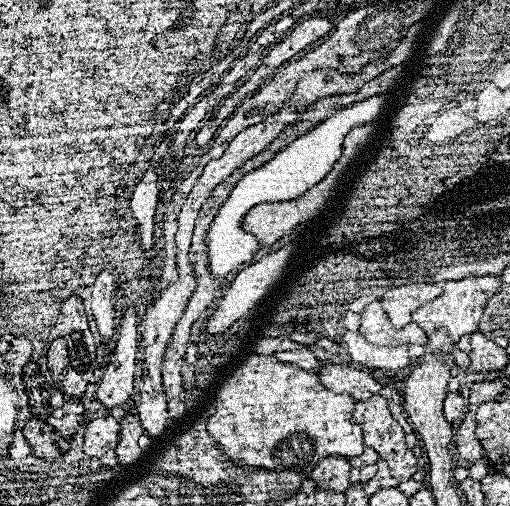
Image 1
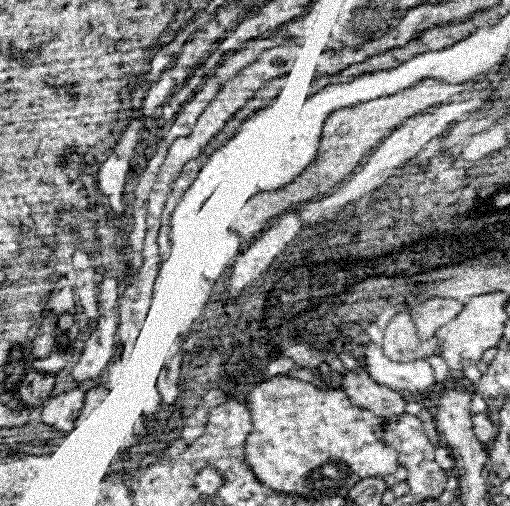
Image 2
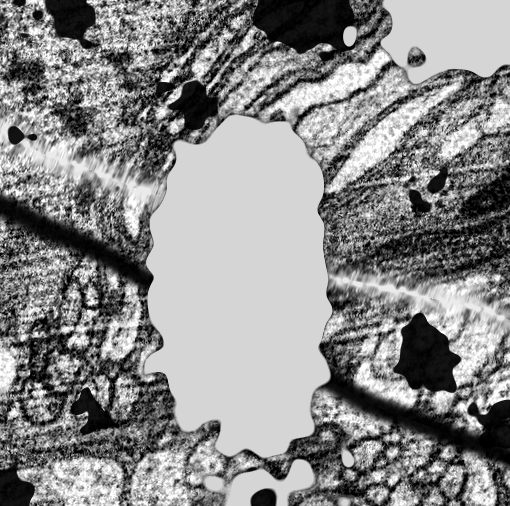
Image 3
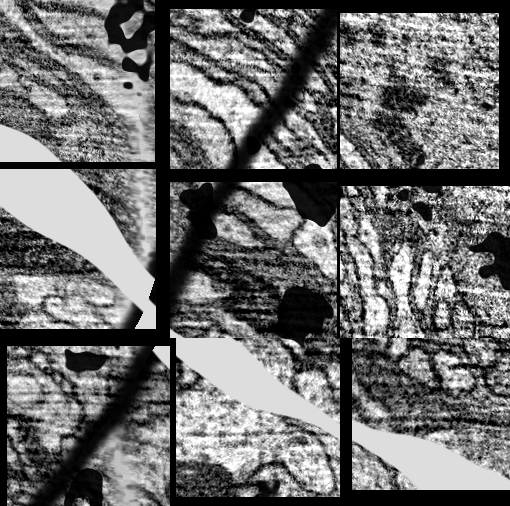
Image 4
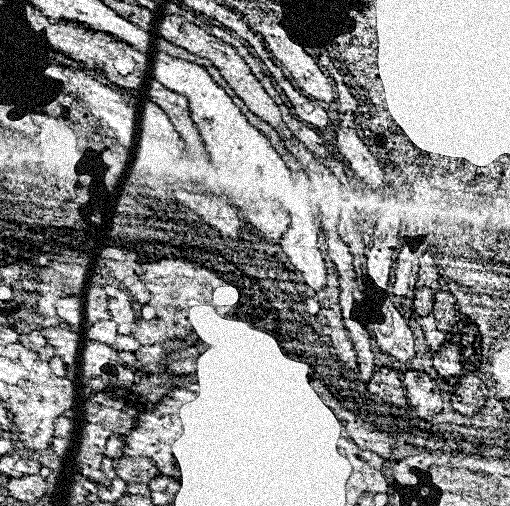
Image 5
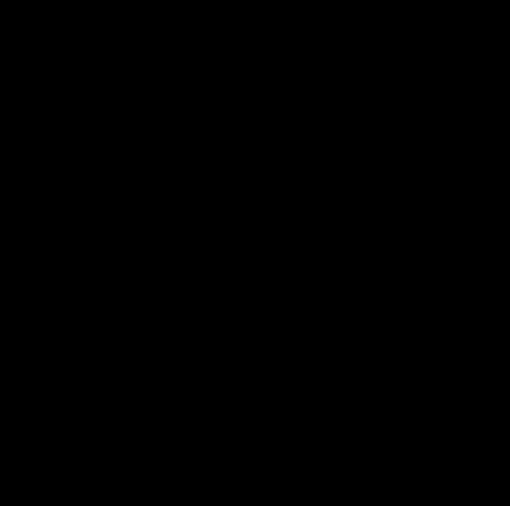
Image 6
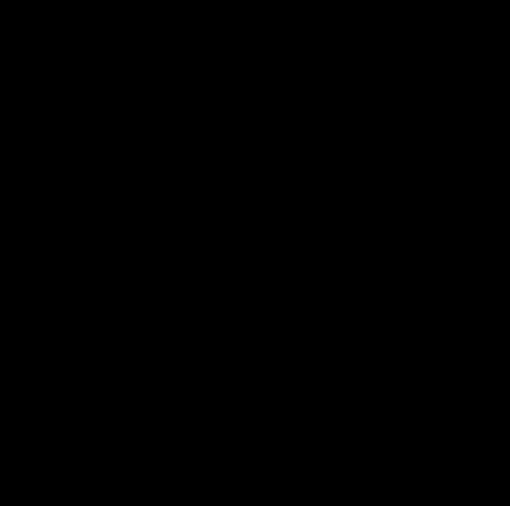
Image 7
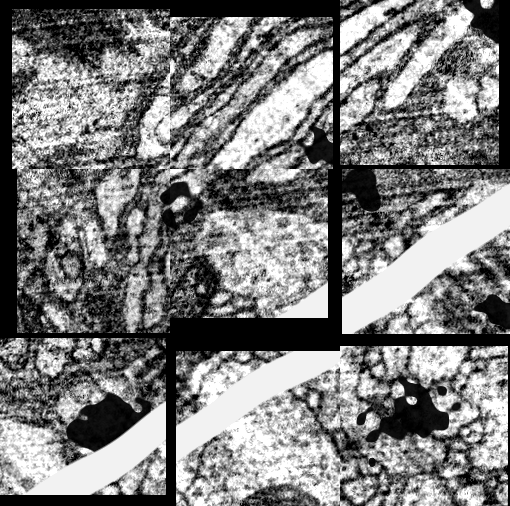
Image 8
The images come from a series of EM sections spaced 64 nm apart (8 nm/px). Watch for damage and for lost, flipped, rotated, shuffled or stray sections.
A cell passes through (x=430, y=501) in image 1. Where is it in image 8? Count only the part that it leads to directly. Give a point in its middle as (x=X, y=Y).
(x=474, y=495)

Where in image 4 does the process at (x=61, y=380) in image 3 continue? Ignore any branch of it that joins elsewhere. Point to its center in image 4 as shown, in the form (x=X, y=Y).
(x=480, y=348)

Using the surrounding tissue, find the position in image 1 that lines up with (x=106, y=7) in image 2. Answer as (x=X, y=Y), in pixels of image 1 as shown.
(x=134, y=23)

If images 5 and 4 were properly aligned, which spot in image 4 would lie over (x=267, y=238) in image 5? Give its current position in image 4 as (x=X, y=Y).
(x=281, y=240)

